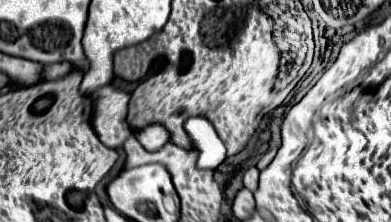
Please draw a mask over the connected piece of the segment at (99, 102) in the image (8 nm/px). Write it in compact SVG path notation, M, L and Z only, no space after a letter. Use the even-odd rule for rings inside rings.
M114 85L102 87L94 93L94 131L98 139L110 147L120 149L124 141L132 135L126 123L130 95Z

